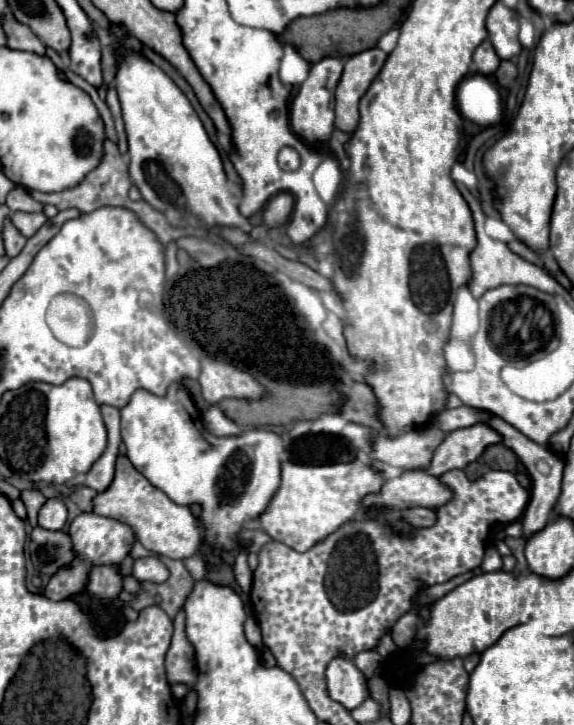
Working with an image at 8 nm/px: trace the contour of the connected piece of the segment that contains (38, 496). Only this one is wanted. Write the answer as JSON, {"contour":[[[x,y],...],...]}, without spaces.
{"contour":[[[32,489],[32,491],[22,491],[22,493],[20,493],[20,499],[24,501],[24,505],[26,505],[26,509],[28,509],[28,521],[30,521],[30,525],[34,525],[36,511],[44,505],[44,495],[42,495],[40,491]]]}

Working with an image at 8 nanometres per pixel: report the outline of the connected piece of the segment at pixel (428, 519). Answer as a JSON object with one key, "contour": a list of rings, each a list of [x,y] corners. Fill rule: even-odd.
{"contour":[[[414,507],[406,509],[400,513],[404,521],[408,521],[414,527],[432,527],[436,523],[436,511],[434,509],[424,509],[424,507]]]}

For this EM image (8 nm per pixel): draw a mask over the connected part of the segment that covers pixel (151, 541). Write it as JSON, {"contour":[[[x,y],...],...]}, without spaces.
{"contour":[[[118,455],[116,473],[110,487],[92,499],[92,513],[112,517],[130,525],[138,541],[148,551],[156,555],[166,555],[170,559],[186,559],[196,555],[204,539],[200,521],[194,519],[190,509],[184,505],[176,505],[164,491],[150,485],[150,481],[134,469],[126,455]]]}

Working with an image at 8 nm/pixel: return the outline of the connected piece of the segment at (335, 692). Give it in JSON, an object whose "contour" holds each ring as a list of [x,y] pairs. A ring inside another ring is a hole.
{"contour":[[[342,657],[332,659],[326,671],[328,693],[334,701],[342,703],[346,709],[356,709],[370,695],[368,677],[354,665],[354,661],[342,661]]]}

